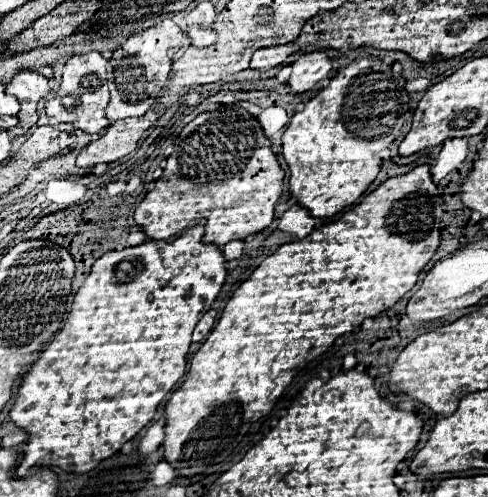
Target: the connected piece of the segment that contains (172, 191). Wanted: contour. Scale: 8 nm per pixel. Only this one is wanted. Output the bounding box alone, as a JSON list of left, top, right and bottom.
[134,105,284,247]

